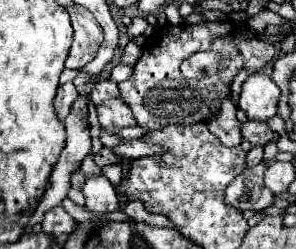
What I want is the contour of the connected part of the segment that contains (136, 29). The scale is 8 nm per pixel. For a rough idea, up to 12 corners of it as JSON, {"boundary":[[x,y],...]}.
{"boundary":[[141,16],[127,28],[129,38],[141,36],[149,26]]}

